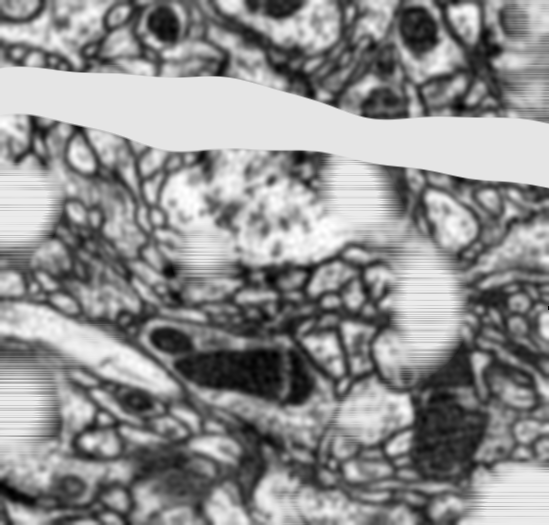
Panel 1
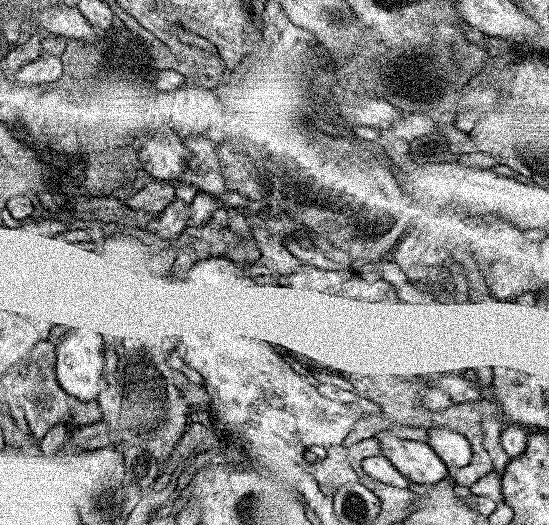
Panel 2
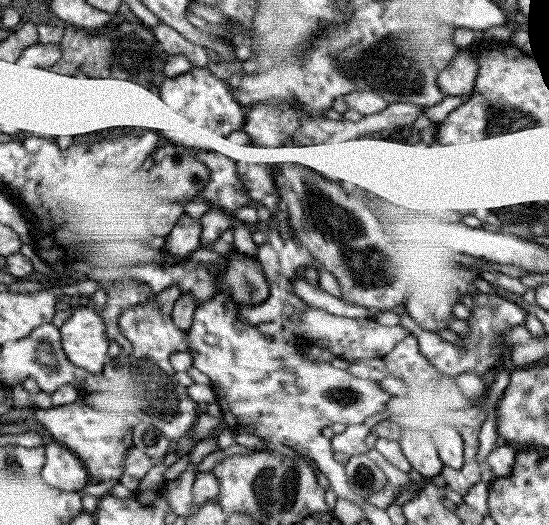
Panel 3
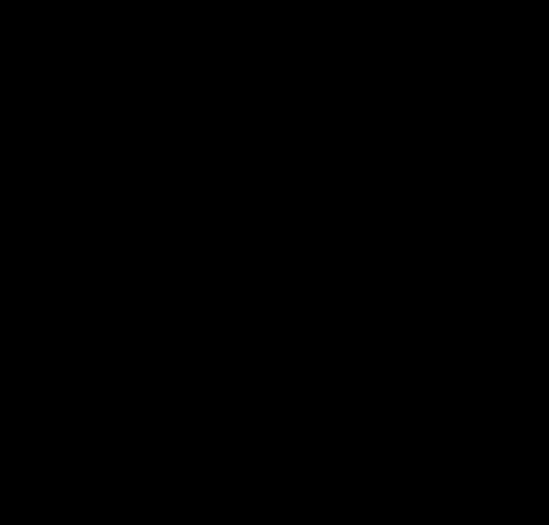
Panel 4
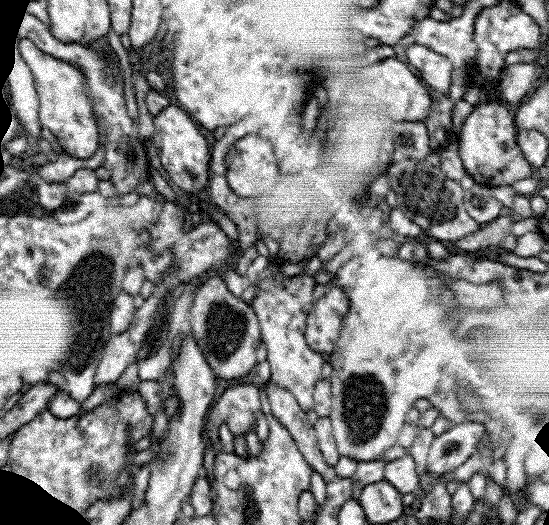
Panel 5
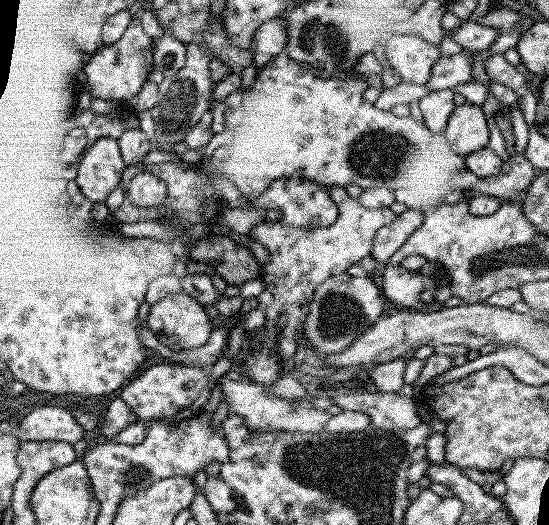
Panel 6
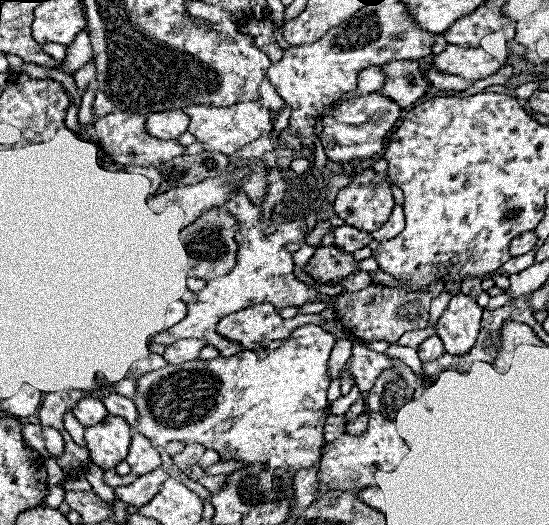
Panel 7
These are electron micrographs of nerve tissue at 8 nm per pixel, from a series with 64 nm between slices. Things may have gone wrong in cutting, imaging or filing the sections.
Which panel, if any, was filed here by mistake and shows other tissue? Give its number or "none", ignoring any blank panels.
none

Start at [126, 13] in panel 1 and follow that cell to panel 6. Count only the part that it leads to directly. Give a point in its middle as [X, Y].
[476, 37]

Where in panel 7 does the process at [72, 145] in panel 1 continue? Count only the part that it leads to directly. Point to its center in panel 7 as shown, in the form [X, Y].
[88, 411]

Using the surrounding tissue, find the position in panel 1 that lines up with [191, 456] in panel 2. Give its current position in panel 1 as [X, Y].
[338, 59]

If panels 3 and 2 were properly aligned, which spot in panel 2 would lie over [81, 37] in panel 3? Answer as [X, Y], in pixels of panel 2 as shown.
[80, 52]

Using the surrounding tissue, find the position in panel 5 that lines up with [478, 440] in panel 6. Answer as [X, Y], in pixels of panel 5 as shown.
[46, 445]

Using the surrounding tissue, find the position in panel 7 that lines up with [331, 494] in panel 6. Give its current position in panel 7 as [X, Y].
[164, 42]

